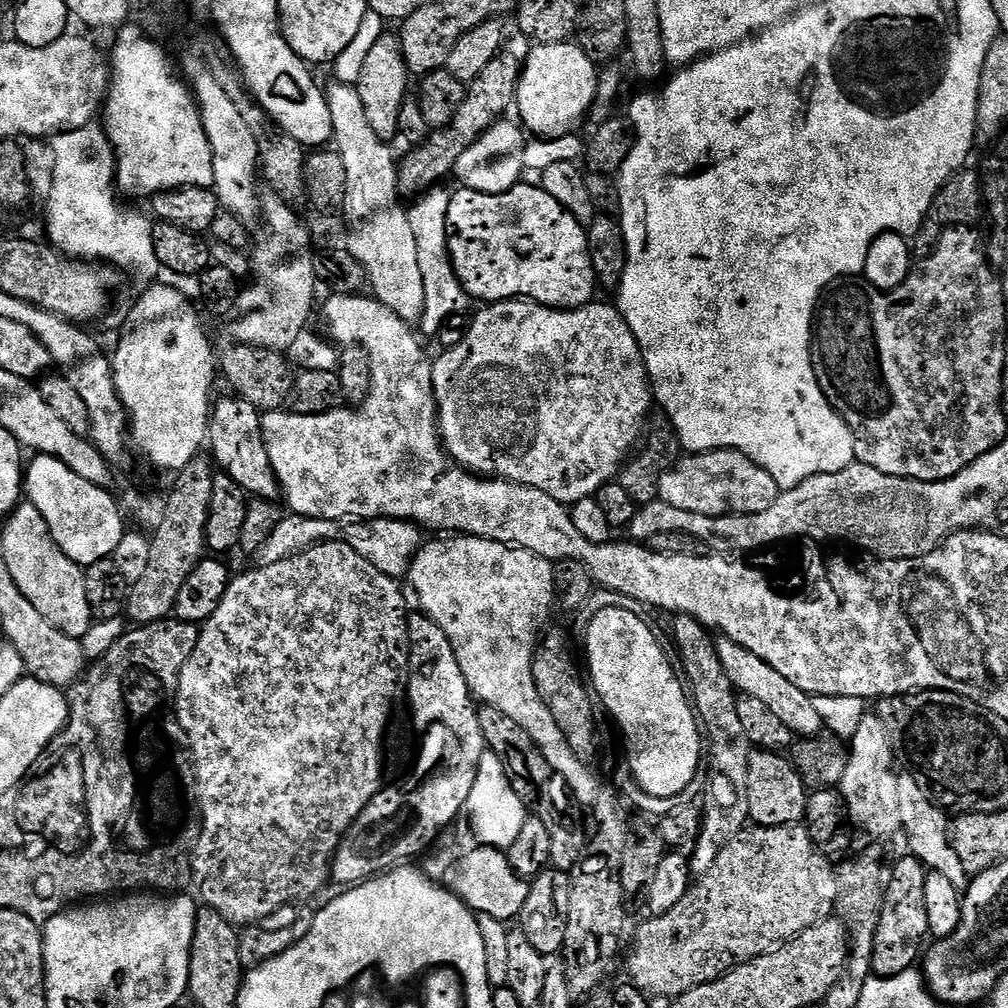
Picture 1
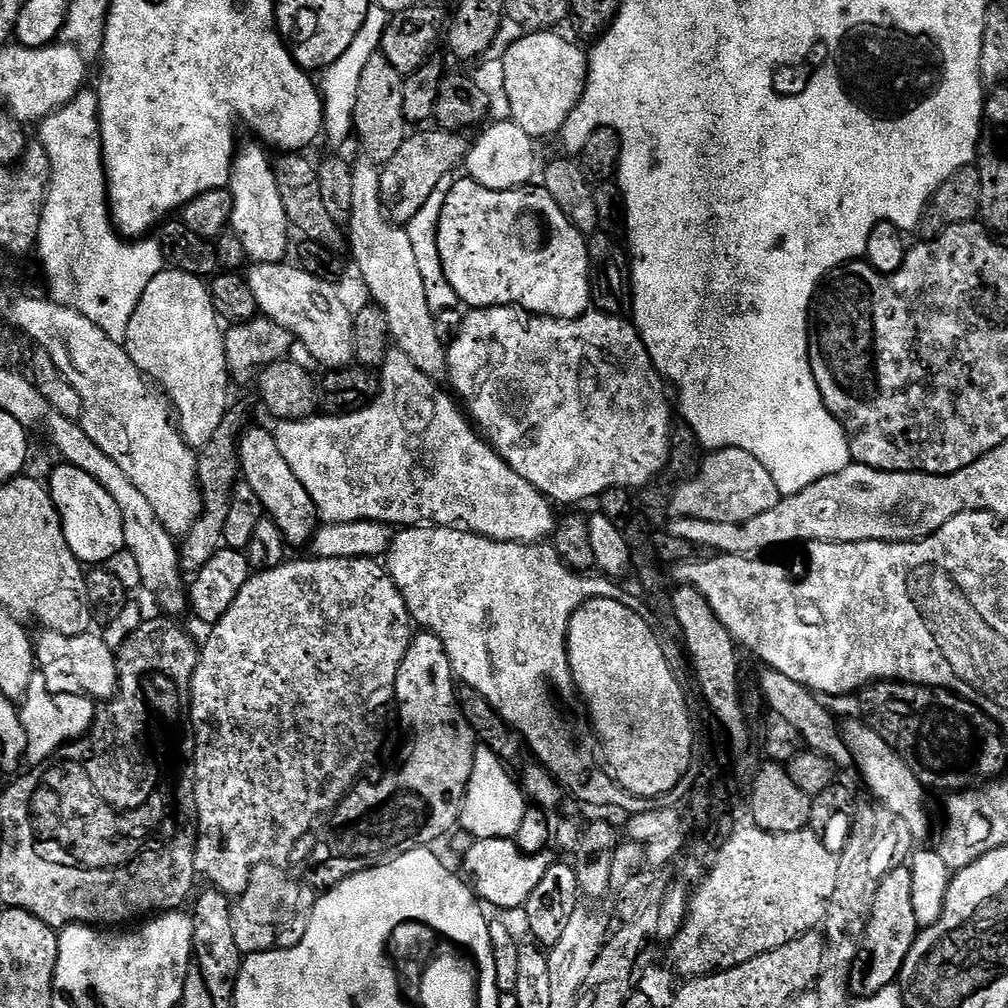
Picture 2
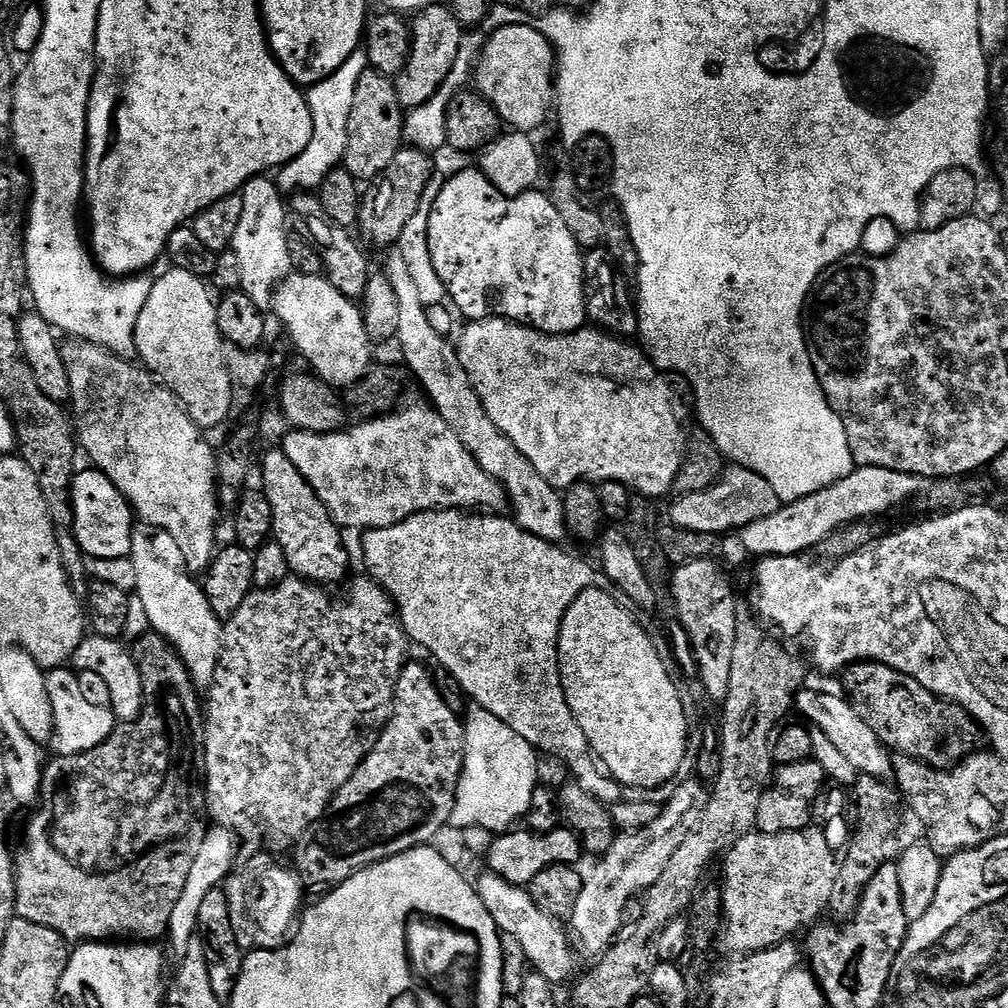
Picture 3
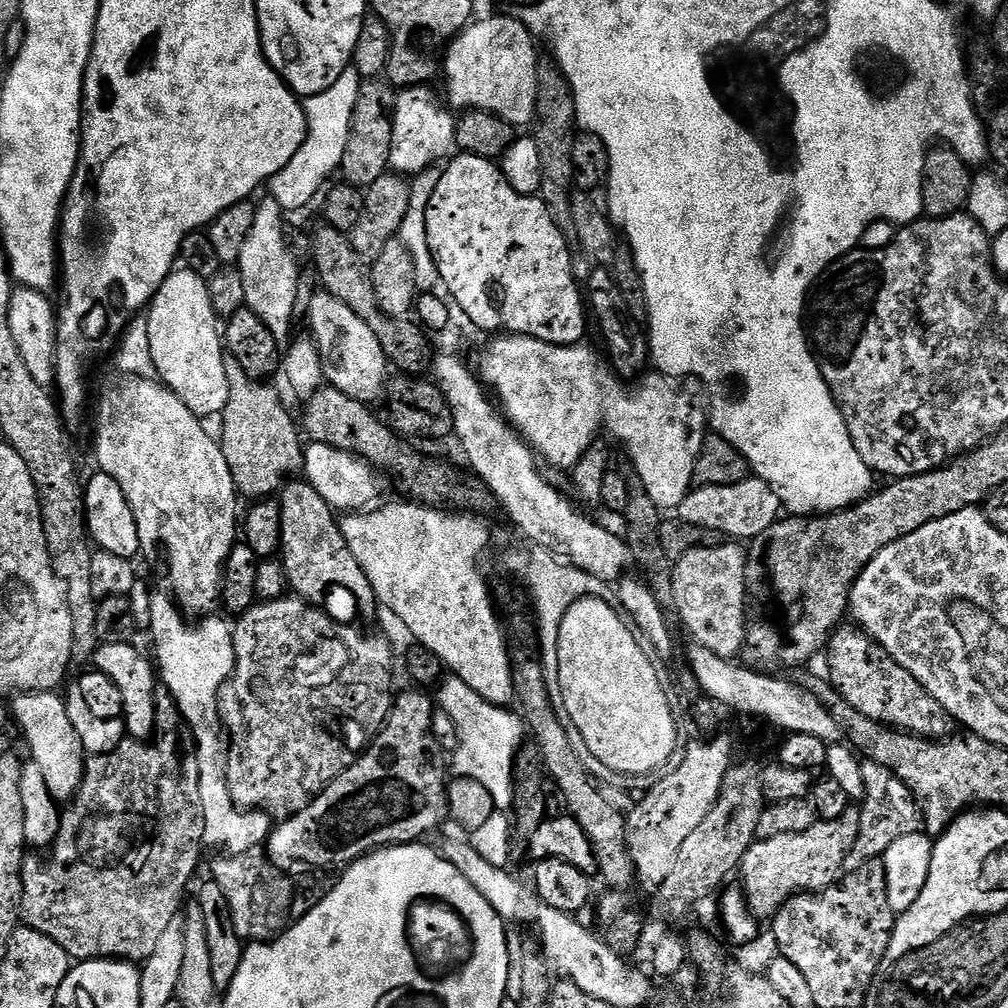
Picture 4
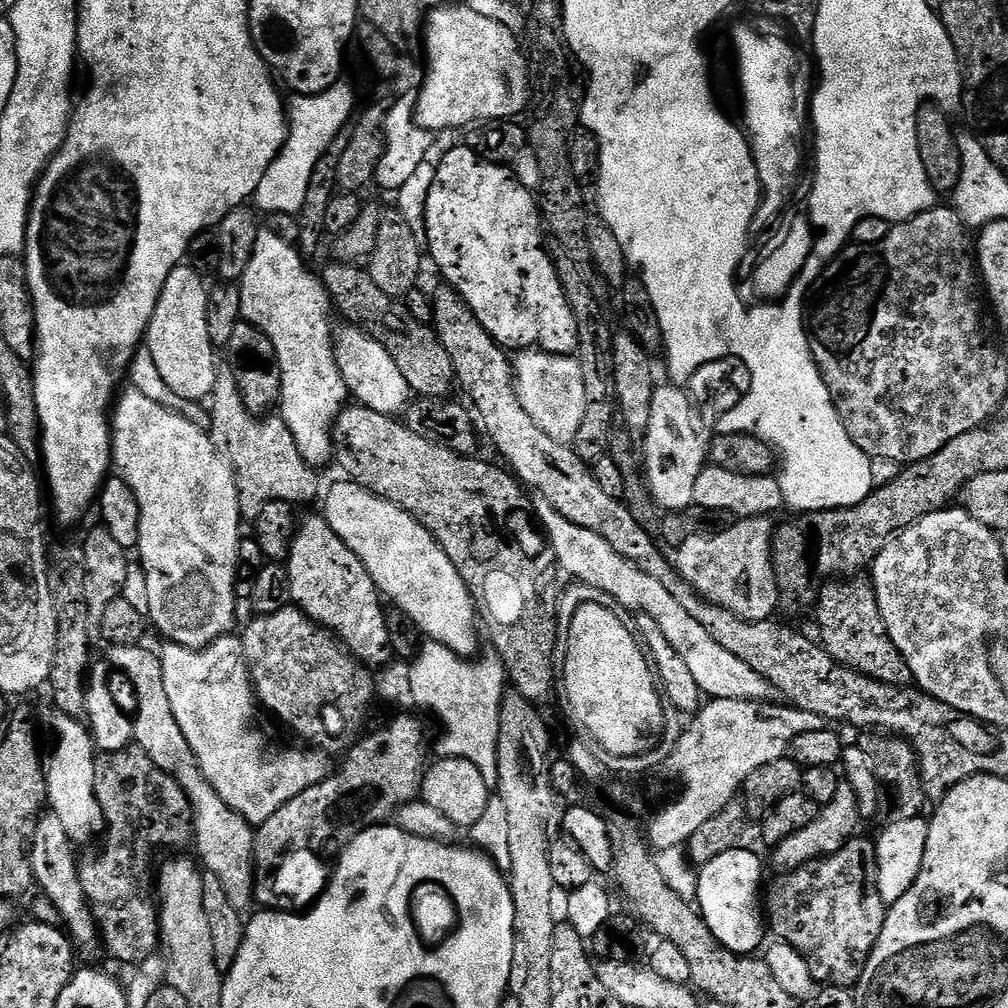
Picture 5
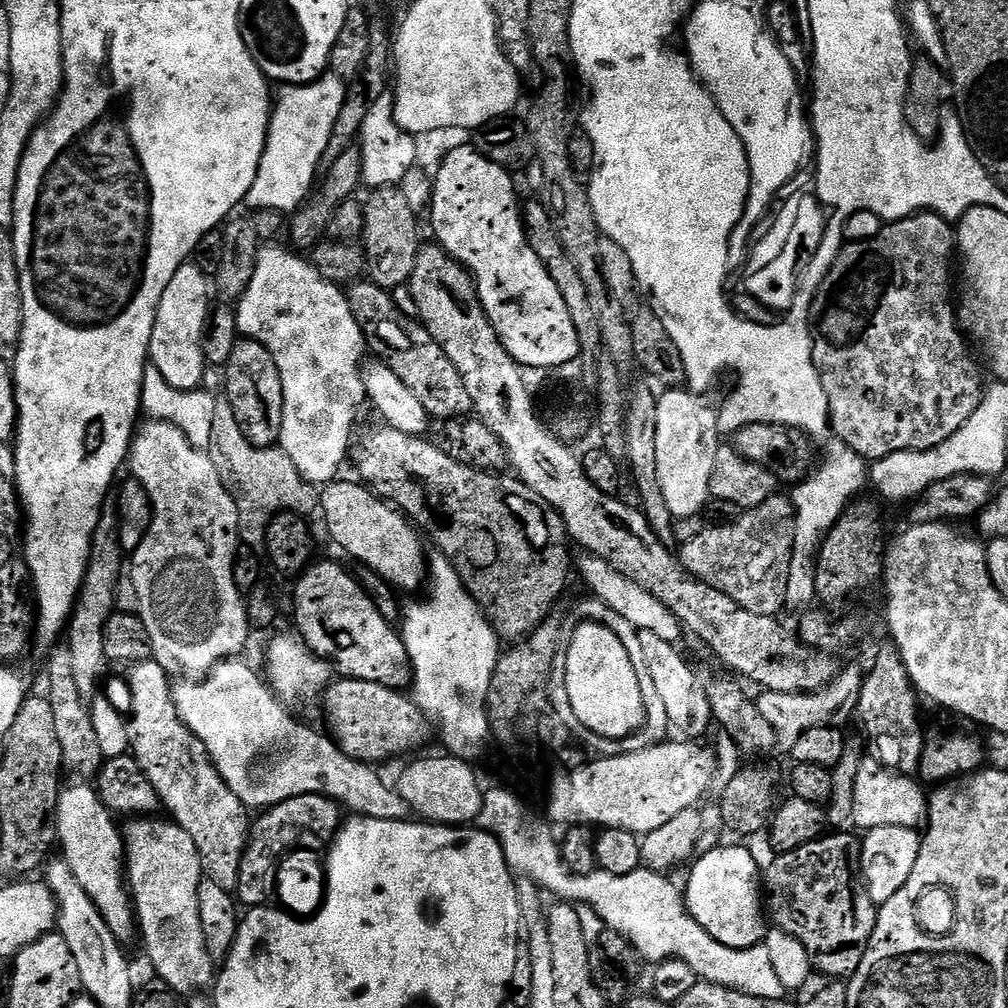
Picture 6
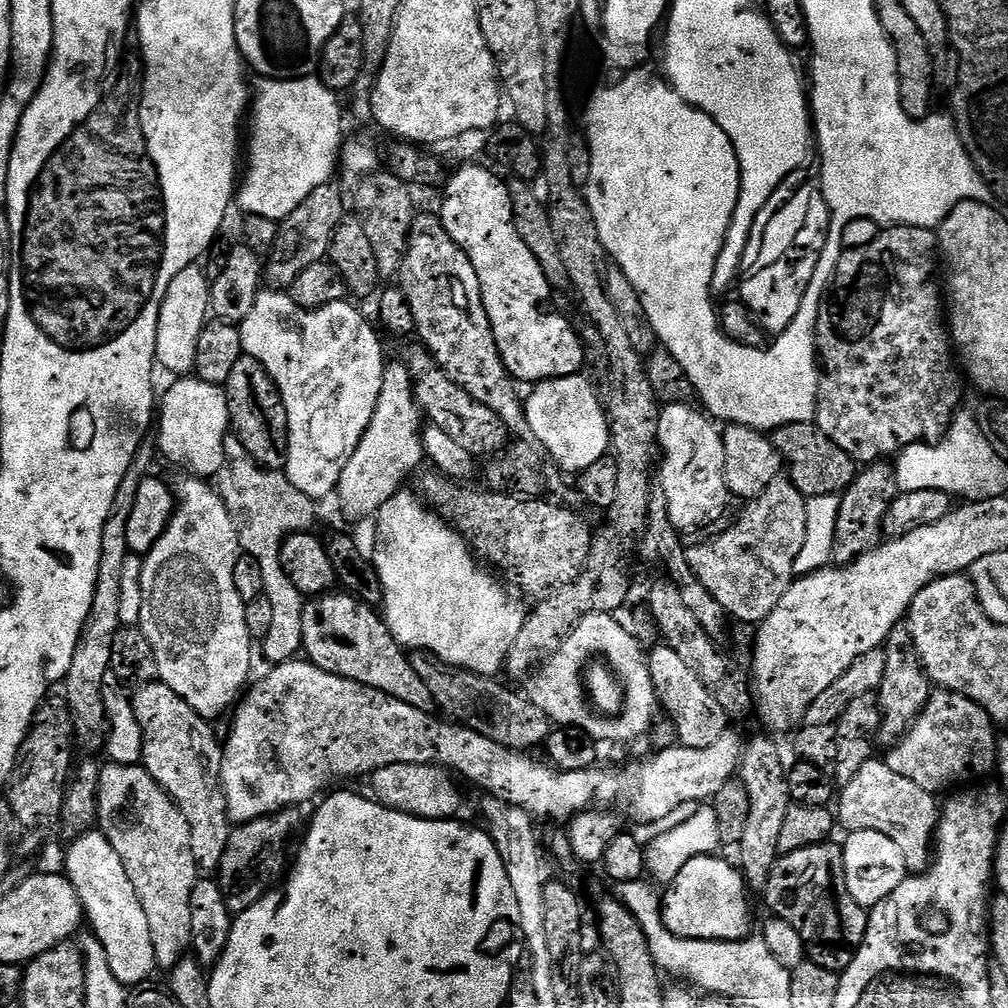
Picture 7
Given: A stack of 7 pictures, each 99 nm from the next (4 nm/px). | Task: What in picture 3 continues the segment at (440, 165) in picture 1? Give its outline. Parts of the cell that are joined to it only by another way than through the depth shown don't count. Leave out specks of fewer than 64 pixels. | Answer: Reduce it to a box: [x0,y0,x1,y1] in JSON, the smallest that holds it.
[359,146,434,245]

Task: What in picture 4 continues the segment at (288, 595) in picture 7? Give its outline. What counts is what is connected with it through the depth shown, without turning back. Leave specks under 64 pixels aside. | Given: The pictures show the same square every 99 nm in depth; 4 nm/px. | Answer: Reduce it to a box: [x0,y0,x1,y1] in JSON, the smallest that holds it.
[218,355,304,498]

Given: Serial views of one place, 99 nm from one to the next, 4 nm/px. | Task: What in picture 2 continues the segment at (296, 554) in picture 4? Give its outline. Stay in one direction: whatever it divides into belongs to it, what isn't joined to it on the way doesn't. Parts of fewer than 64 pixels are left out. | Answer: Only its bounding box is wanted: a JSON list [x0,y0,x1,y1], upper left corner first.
[239,426,318,545]

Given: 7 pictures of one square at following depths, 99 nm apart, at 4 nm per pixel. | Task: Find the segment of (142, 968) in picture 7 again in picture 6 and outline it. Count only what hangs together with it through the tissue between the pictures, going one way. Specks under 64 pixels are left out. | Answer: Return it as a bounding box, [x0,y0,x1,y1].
[56,782,134,942]

